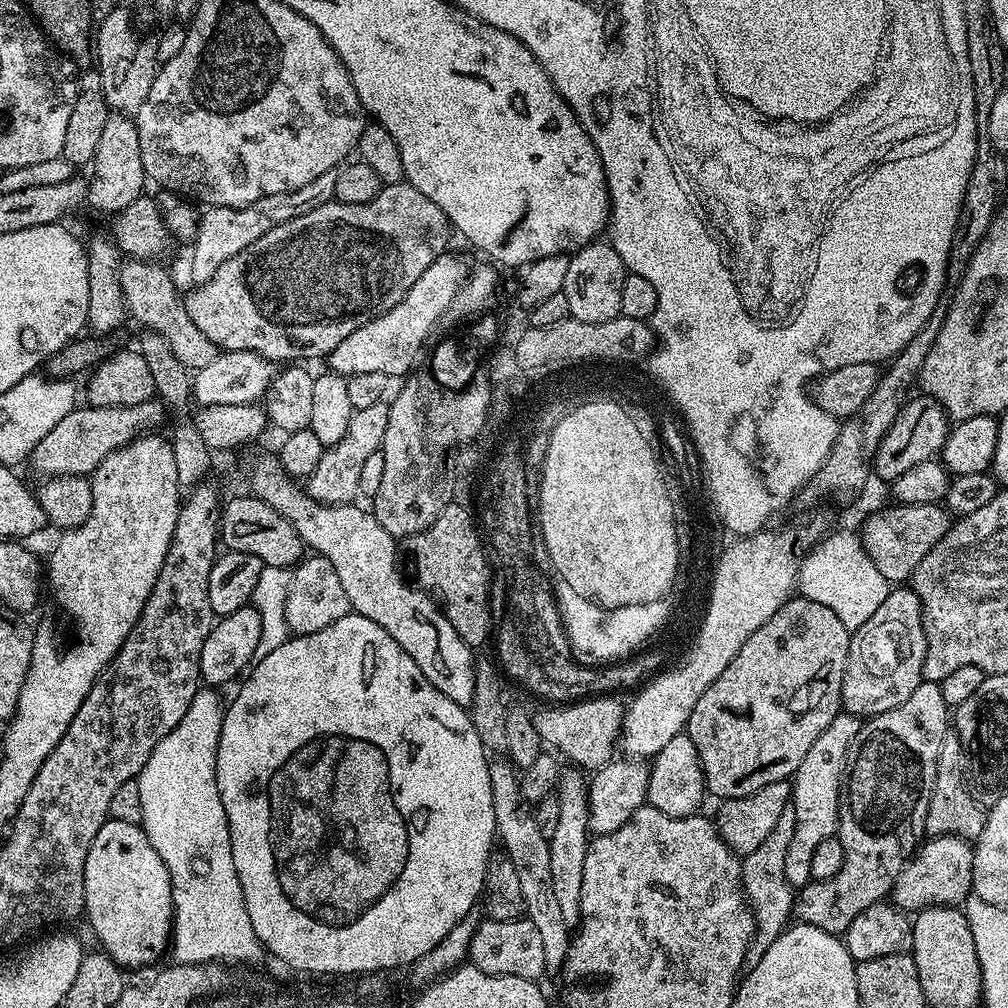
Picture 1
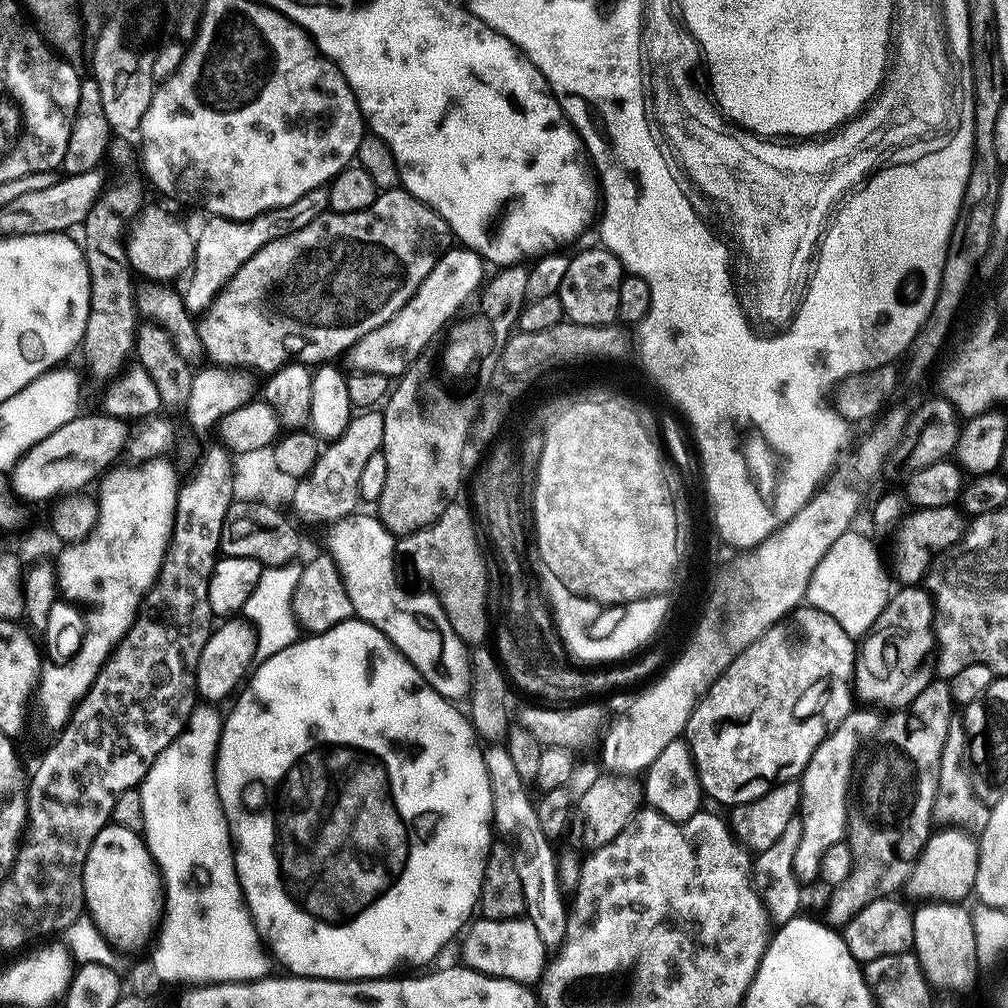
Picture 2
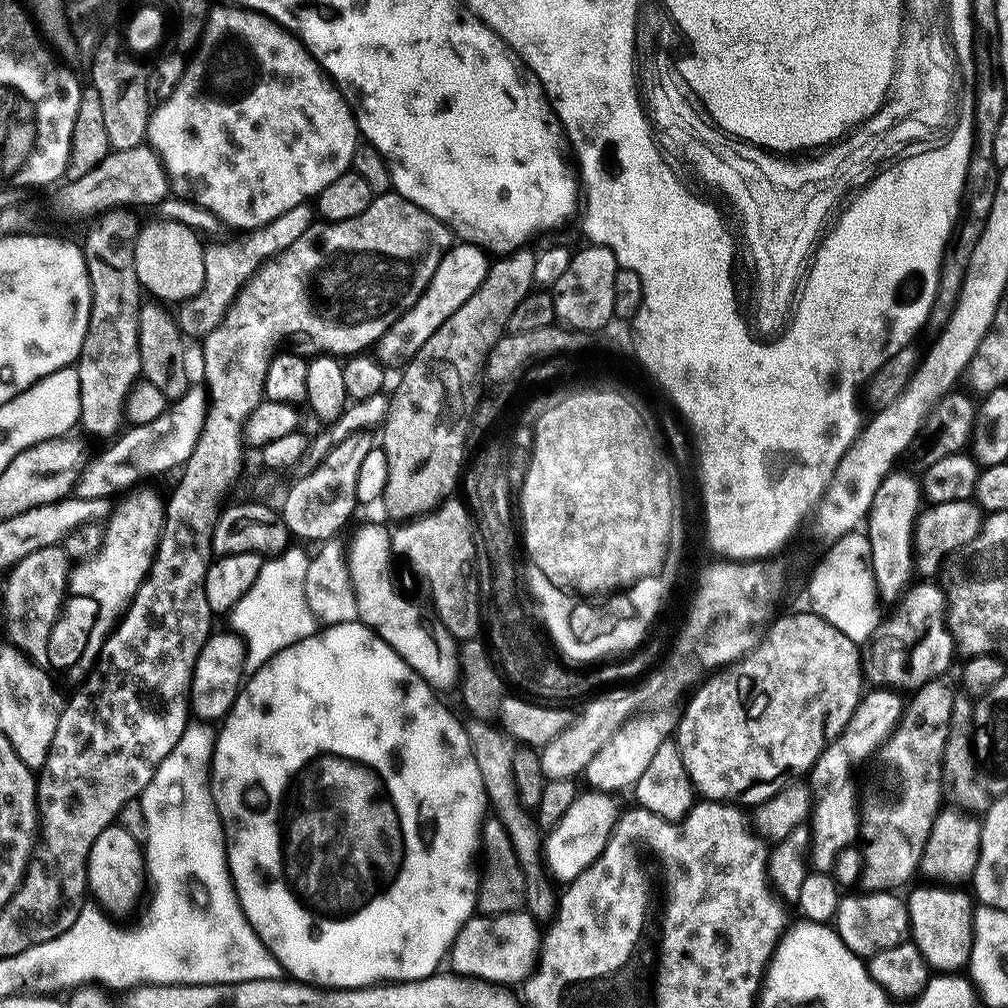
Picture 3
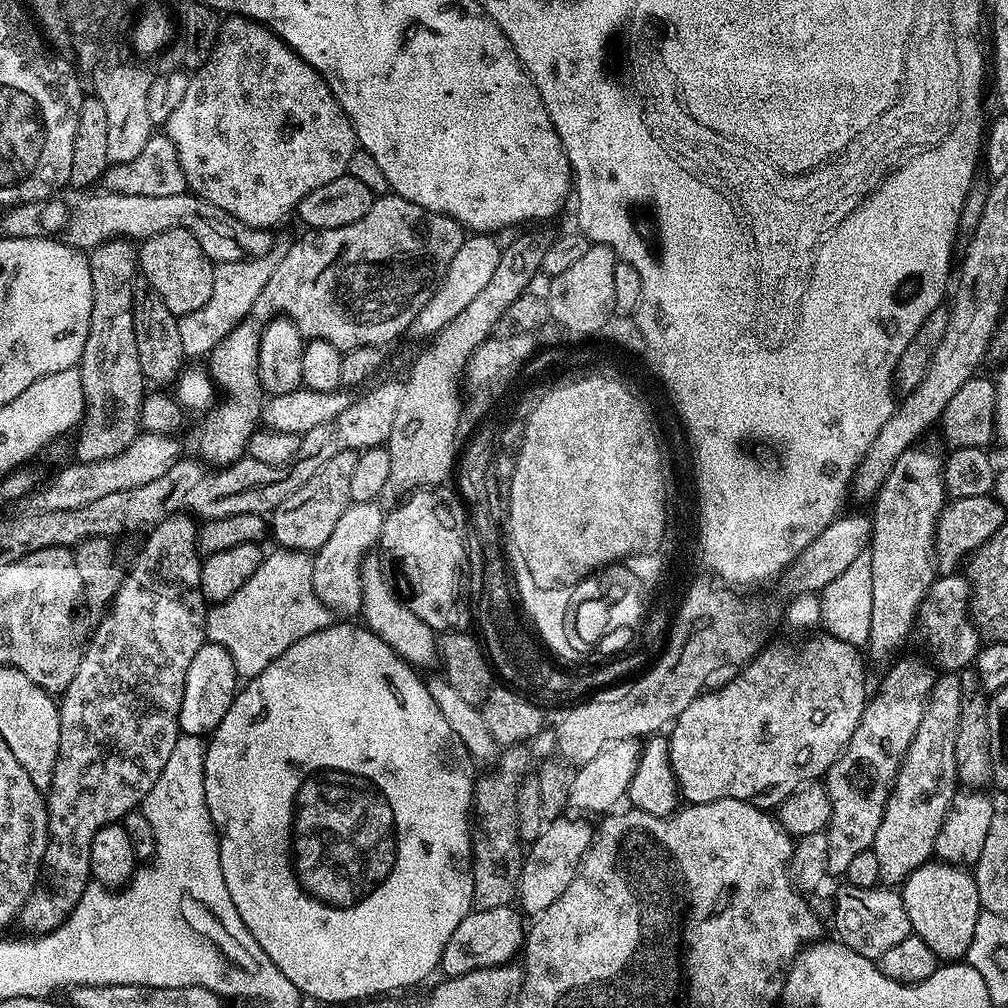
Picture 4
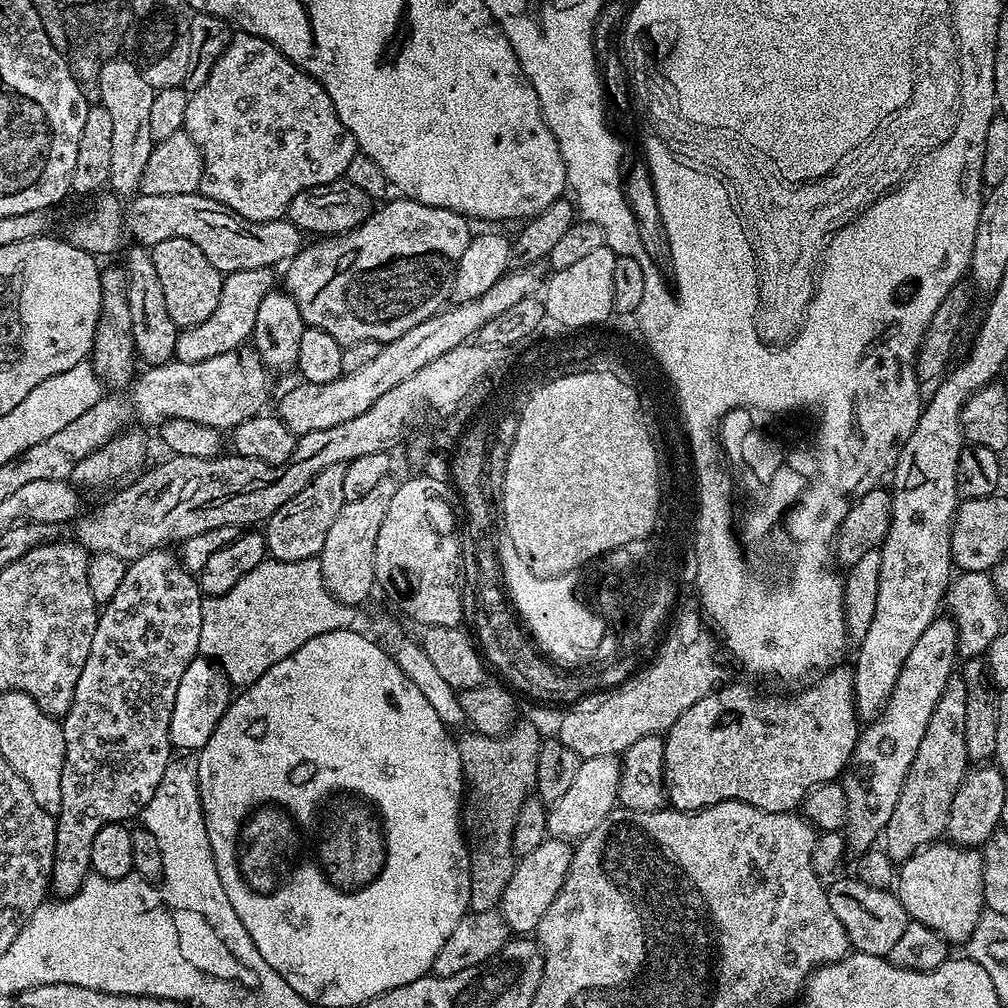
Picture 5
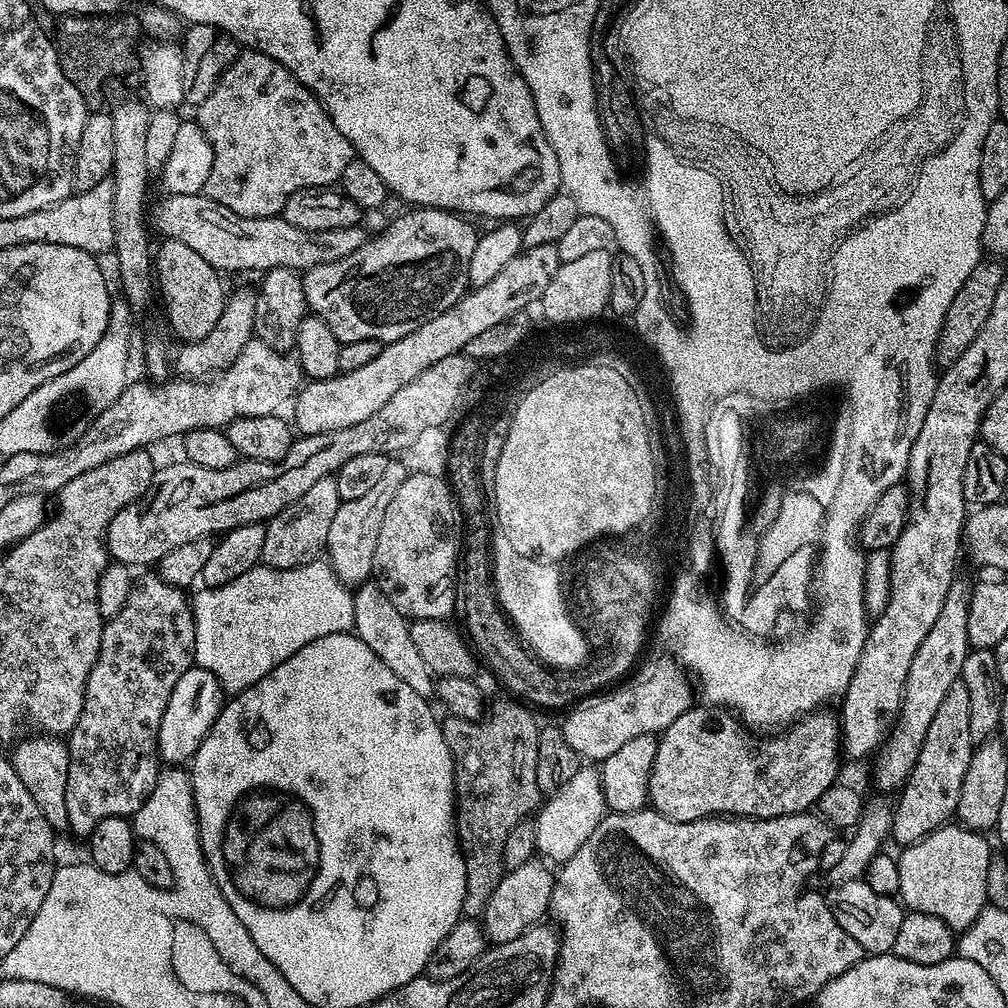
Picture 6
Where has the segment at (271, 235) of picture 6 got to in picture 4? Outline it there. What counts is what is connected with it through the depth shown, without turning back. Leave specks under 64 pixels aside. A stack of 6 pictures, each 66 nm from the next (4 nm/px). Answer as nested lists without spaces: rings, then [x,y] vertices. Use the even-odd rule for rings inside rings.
[[[109,191],[101,192],[102,194],[88,193],[83,193],[84,196],[80,197],[70,210],[58,202],[37,205],[34,217],[28,222],[28,232],[16,232],[16,235],[20,239],[37,239],[58,236],[64,231],[62,238],[69,247],[91,250],[109,241],[111,236],[145,240],[168,229],[182,228],[199,242],[205,257],[216,264],[239,261],[243,257],[242,250],[254,249],[256,253],[262,254],[268,248],[270,234],[267,229],[254,229],[247,225],[236,227],[232,217],[224,214],[220,208],[189,192],[160,197],[124,195]]]

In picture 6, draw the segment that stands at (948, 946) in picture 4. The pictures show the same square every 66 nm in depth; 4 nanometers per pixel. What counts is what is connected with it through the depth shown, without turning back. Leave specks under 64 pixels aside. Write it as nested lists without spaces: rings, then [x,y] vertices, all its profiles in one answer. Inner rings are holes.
[[[956,822],[934,830],[916,844],[909,844],[898,856],[899,899],[905,909],[934,914],[953,930],[973,924],[988,904],[986,874],[994,855],[987,835],[975,832]]]

